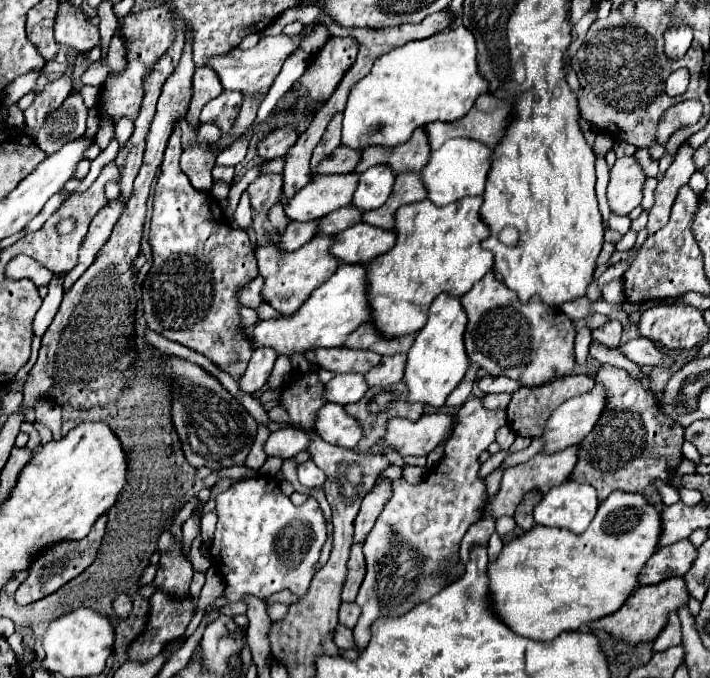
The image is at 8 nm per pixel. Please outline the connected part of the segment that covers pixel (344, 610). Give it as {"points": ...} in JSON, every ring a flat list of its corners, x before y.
{"points":[[342,603,340,605,340,623,346,627,354,627,360,615,360,607,356,603]]}

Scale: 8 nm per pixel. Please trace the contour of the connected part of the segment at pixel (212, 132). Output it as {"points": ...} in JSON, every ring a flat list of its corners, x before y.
{"points":[[206,123,206,125,200,125,198,135,196,135,196,143,212,145,214,141,218,141,218,137,220,137,220,129,214,123]]}

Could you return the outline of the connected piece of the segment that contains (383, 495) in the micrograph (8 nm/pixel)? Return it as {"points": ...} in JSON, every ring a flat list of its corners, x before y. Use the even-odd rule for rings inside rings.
{"points":[[382,479,382,483,364,497,364,501,360,505,360,513,356,517,356,525,354,525,354,539,352,539,354,543,366,541,366,537,368,537,374,521,378,519,380,511,384,509,384,503,388,501,388,497,390,497,390,481,388,479,386,481]]}

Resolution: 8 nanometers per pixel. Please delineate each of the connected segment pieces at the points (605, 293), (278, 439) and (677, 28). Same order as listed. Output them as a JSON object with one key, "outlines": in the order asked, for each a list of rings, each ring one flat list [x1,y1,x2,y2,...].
{"outlines":[[[614,279,612,283,606,283,602,289,602,297,608,303,620,303,624,301,624,293,622,293,622,279]],[[286,427,286,429,278,429,270,433,268,441,264,443,264,451,266,455,288,459,288,457,298,455,300,451,306,451,308,441,310,441,310,433,304,433,304,429]],[[670,25,664,31,664,50,670,60,678,60,686,55,692,43,692,27,690,25]]]}

